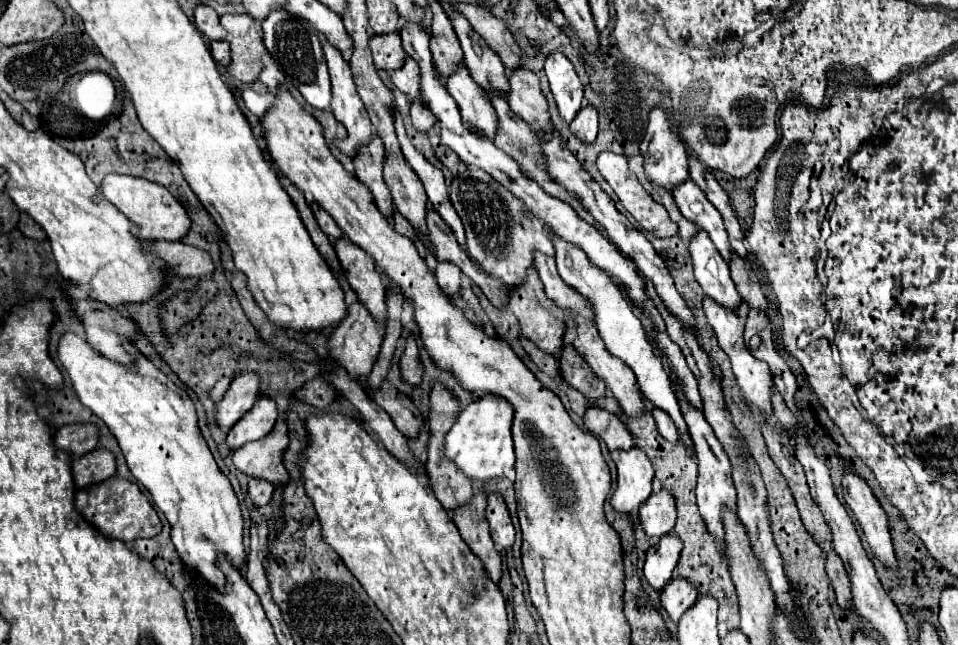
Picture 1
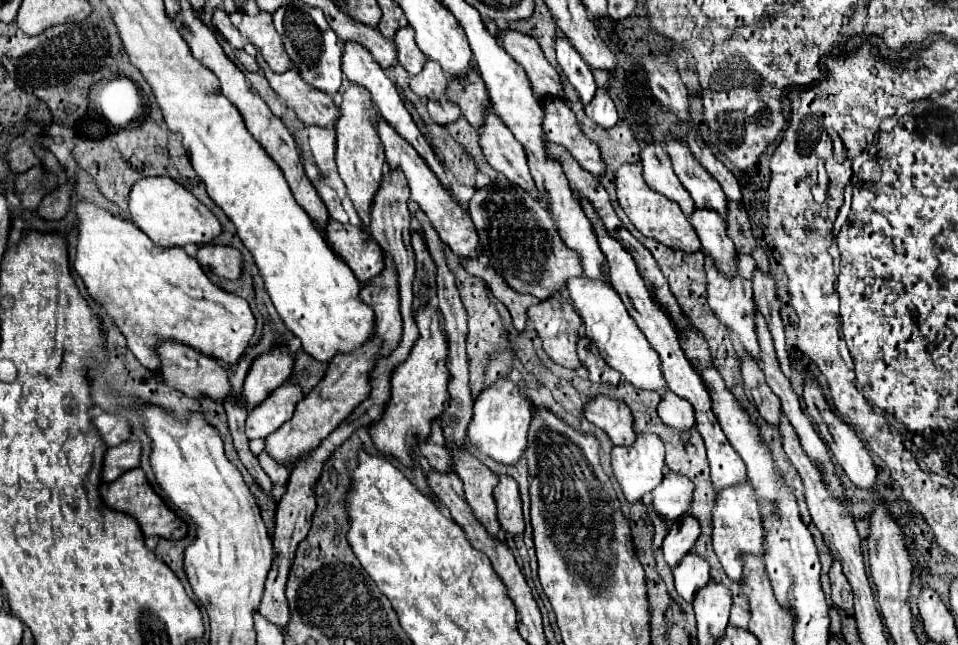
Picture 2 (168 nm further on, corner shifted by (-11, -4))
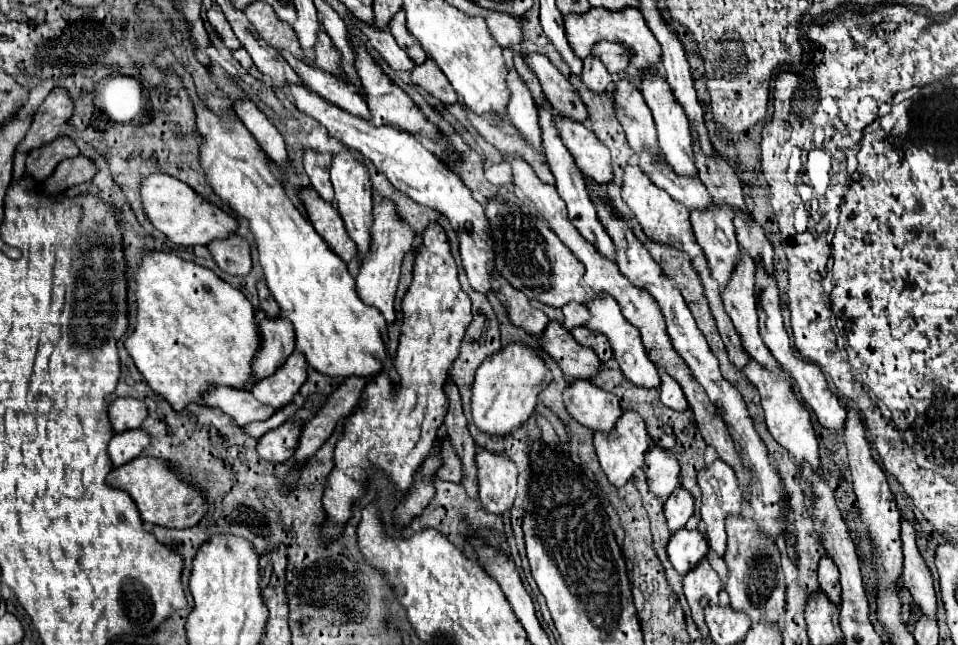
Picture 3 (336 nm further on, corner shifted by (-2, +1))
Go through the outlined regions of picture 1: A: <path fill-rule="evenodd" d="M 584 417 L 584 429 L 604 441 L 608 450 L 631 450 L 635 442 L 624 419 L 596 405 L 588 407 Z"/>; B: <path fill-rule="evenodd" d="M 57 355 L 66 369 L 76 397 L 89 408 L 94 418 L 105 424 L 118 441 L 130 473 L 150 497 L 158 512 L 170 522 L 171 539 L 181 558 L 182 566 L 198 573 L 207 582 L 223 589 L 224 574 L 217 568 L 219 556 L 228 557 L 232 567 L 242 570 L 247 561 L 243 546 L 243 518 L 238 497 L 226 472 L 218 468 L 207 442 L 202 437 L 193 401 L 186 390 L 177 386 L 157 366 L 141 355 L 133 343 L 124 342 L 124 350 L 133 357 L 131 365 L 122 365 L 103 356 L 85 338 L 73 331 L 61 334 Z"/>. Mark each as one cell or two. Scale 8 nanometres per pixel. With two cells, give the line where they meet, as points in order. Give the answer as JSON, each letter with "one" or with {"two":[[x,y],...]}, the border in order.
{"A":"one","B":"one"}

